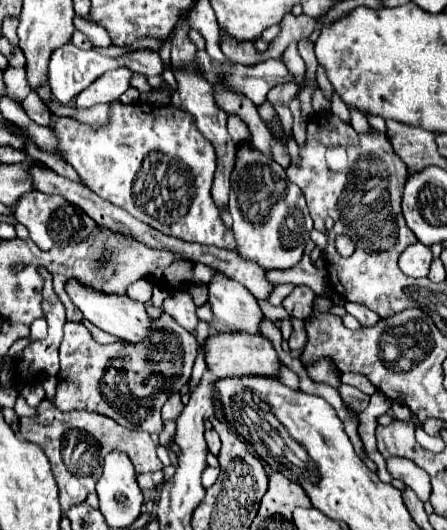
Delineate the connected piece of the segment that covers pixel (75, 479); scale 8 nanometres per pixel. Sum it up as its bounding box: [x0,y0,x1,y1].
[20,400,164,512]

